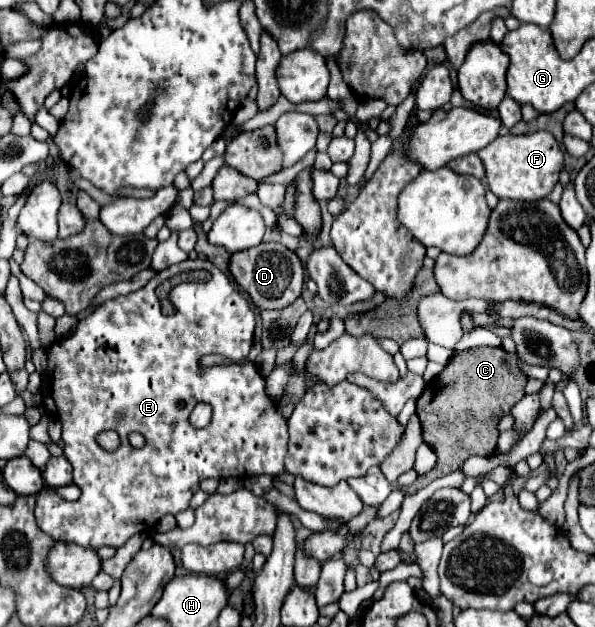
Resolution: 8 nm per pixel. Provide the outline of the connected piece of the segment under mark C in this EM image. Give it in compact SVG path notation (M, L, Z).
M476 347L464 353L454 353L444 373L432 379L416 401L416 415L422 423L423 440L436 451L438 463L412 487L406 487L404 493L410 495L416 487L424 487L434 479L456 471L470 455L492 455L498 437L498 419L524 397L526 381L528 379L520 371L516 355L504 349Z

